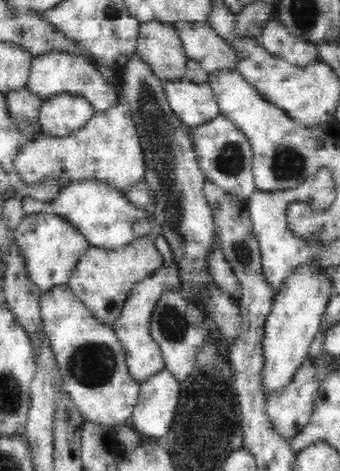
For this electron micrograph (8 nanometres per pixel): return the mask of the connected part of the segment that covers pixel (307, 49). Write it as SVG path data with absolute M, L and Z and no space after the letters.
M278 17L267 19L257 37L264 49L298 65L318 56L313 42L290 33Z

